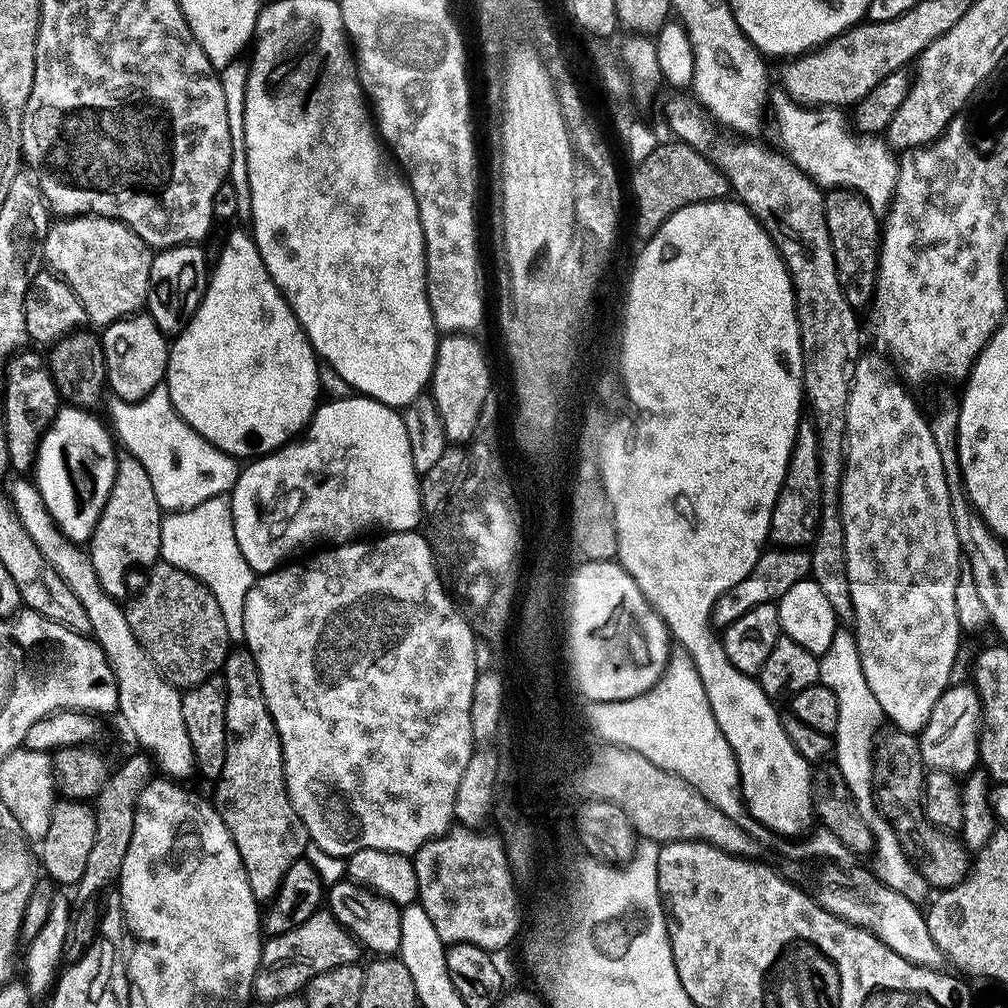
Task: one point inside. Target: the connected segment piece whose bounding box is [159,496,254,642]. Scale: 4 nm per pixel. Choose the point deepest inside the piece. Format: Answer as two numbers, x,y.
200,541

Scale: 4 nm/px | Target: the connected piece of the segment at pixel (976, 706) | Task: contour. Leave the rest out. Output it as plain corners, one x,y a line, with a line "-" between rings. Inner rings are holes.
968,682
949,685
934,702
933,713
918,736
925,765
955,776
966,776
973,771
979,765
980,716
981,700
975,685

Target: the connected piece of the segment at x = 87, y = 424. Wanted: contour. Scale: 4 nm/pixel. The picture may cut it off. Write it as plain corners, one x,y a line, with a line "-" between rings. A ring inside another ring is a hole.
61,407
43,436
40,437
40,445
36,451
35,486
41,494
46,510
60,528
61,534
73,542
87,542
92,539
92,531
102,514
102,506
106,506
106,498
114,486
114,478
116,477
118,448
114,443
113,433
103,419
100,421
98,417
92,415
96,414
86,408

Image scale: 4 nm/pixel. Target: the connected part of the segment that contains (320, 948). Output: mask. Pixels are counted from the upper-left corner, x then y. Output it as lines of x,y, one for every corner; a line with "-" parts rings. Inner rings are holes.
327,910
316,911
300,926
286,930
281,936
269,936
263,941
260,965
252,983
255,999
271,1002
303,993
315,976
343,964
355,964
361,959
360,955
360,945
332,917
332,913

